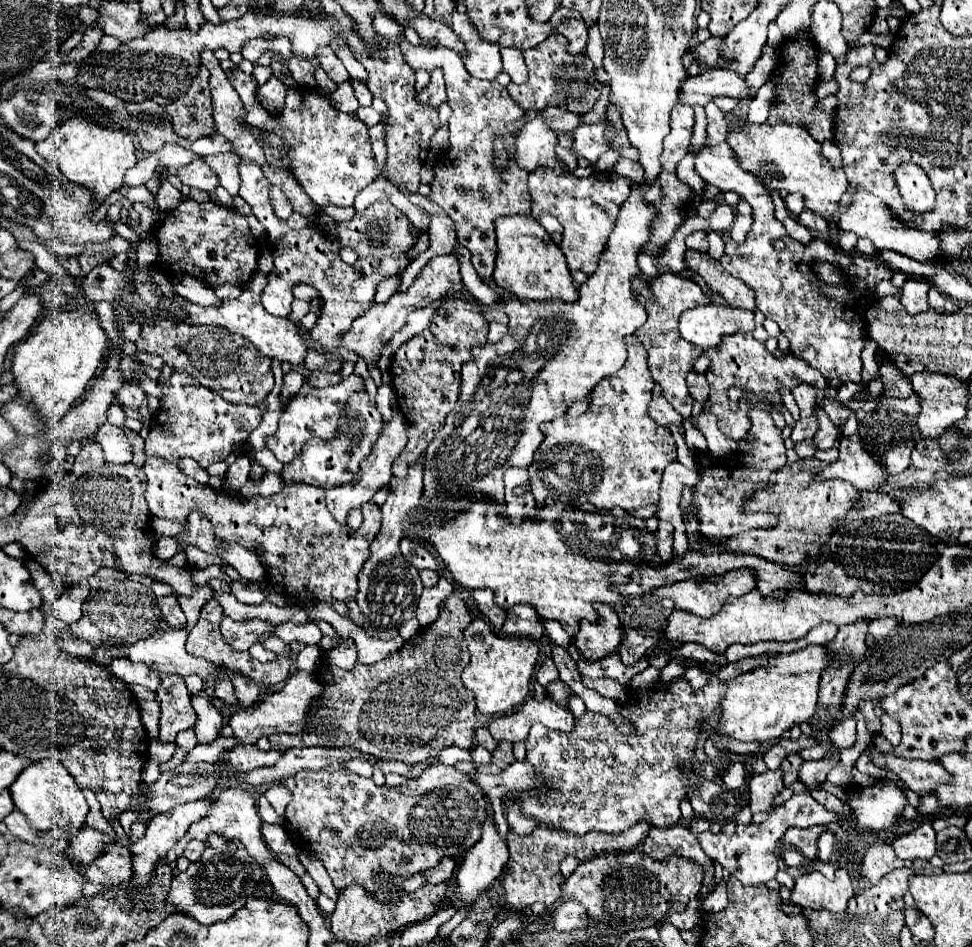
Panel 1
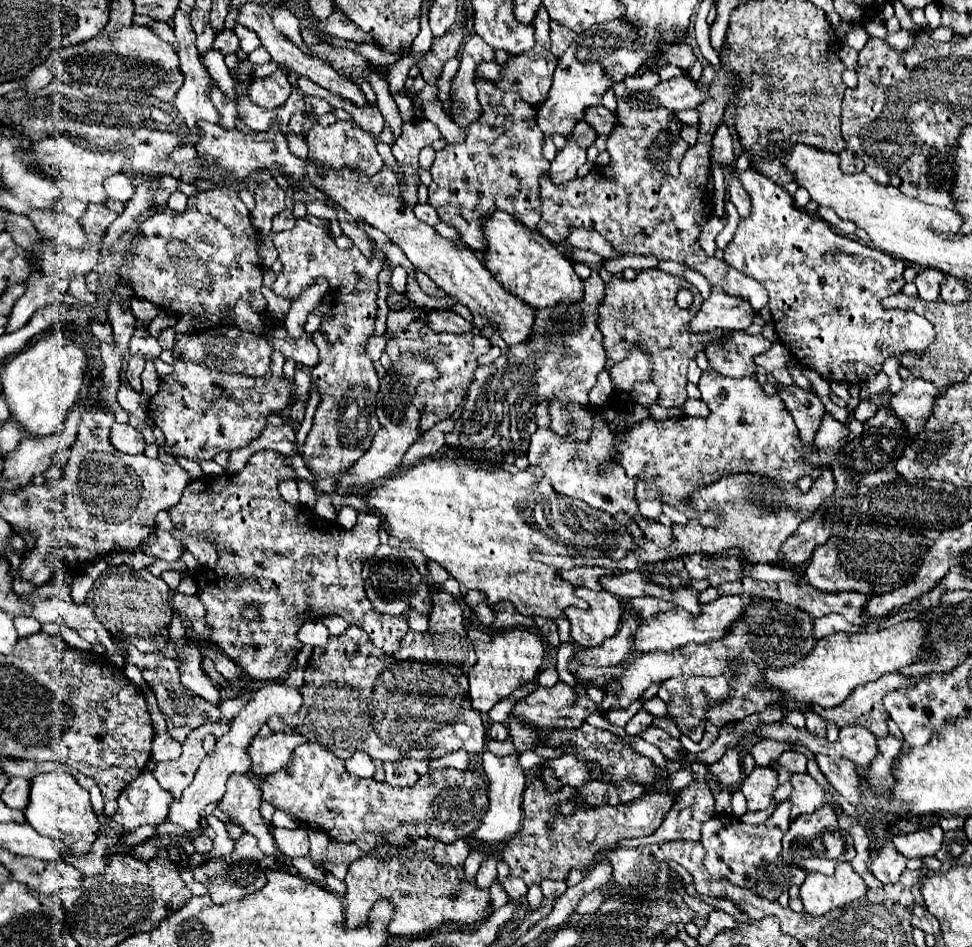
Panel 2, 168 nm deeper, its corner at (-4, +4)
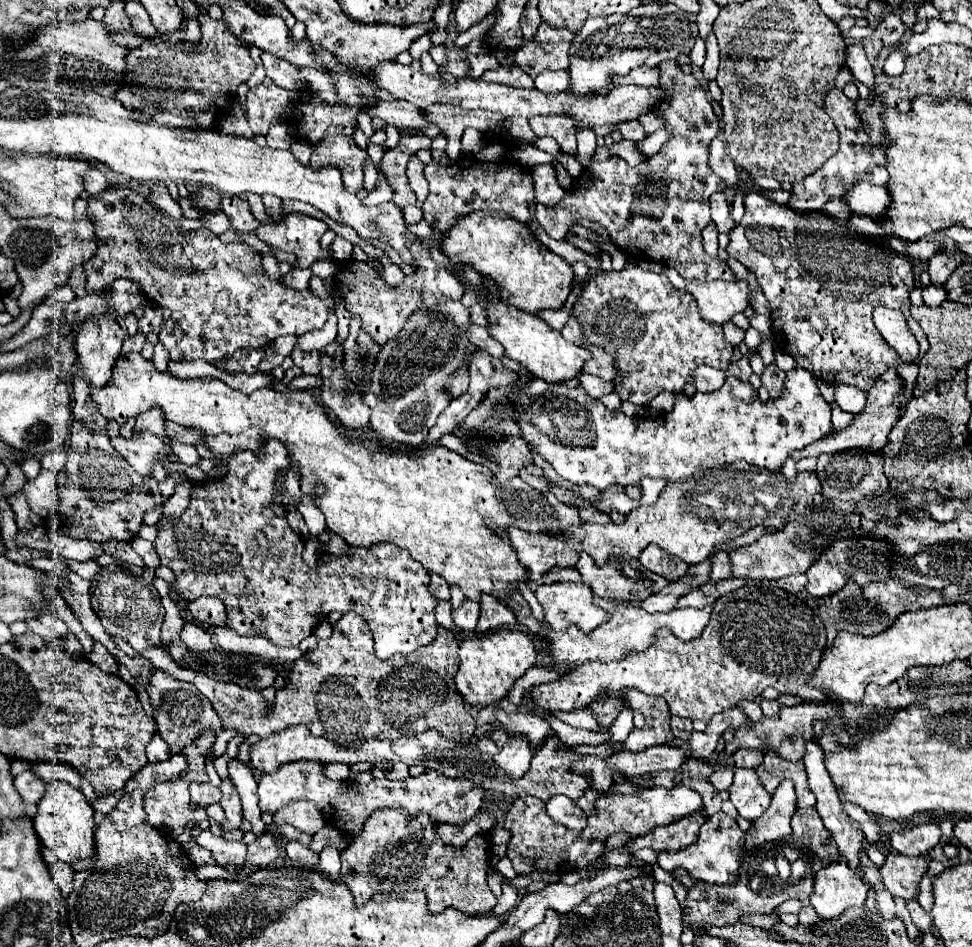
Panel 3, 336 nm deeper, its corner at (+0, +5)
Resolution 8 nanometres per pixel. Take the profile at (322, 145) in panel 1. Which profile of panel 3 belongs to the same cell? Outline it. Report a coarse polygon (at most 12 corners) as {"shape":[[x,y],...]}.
{"shape":[[344,134],[312,148],[310,166],[338,168],[350,192],[360,192],[366,152]]}

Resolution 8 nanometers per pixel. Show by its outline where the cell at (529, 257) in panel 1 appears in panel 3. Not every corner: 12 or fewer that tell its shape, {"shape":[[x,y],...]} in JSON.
{"shape":[[472,212],[444,232],[524,312],[558,310],[572,266],[514,218]]}

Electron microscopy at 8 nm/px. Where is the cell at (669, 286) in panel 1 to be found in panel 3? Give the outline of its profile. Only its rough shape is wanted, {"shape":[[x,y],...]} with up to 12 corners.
{"shape":[[628,264],[580,284],[584,338],[614,390],[678,394],[734,348],[664,272]]}

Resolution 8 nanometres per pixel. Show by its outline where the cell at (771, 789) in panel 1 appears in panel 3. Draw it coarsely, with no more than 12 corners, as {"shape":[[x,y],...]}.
{"shape":[[738,768],[728,794],[752,822],[770,804],[756,770]]}

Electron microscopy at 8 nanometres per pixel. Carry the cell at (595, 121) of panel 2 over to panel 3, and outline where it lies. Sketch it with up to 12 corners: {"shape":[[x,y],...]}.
{"shape":[[638,120],[620,124],[626,140],[640,142],[648,136]]}

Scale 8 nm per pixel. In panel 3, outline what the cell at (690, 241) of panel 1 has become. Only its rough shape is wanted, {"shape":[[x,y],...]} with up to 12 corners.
{"shape":[[712,222],[702,230],[704,250],[718,256],[718,232]]}

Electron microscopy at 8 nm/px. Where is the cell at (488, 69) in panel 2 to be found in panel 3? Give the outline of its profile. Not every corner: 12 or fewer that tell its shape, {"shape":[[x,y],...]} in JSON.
{"shape":[[448,60],[440,66],[440,74],[468,76],[466,60]]}

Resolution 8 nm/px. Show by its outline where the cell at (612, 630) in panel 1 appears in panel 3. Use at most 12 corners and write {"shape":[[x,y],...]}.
{"shape":[[554,582],[534,596],[554,630],[592,632],[608,614],[584,582]]}

